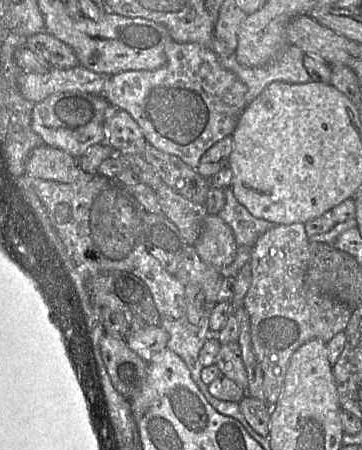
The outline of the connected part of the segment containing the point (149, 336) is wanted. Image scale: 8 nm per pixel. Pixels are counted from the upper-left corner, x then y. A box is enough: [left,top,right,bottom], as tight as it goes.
[125,326,169,362]

